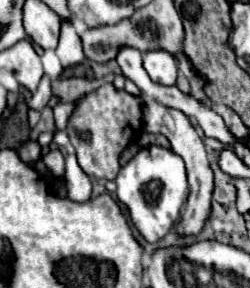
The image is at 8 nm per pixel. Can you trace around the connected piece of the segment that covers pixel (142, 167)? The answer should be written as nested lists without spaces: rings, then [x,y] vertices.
[[[162,146],[142,148],[116,176],[116,196],[128,208],[132,224],[148,242],[156,242],[166,236],[180,218],[180,204],[186,200],[186,168],[184,160]]]

